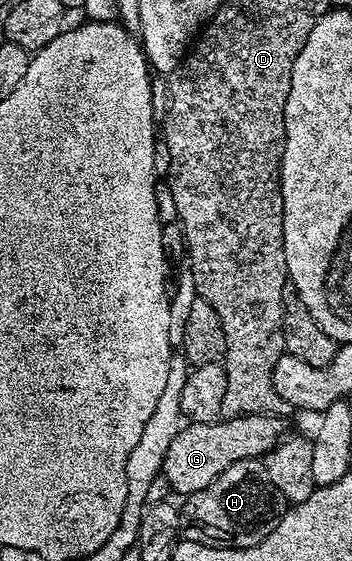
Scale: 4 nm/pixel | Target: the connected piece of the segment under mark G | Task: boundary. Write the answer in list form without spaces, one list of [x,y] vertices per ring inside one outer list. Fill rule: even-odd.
[[[261,413],[243,415],[242,417],[225,417],[207,423],[194,421],[186,424],[171,439],[171,447],[167,447],[167,455],[163,459],[161,476],[174,494],[188,495],[195,491],[203,491],[207,483],[219,479],[231,463],[261,459],[272,451],[286,436],[284,416],[265,417]]]

